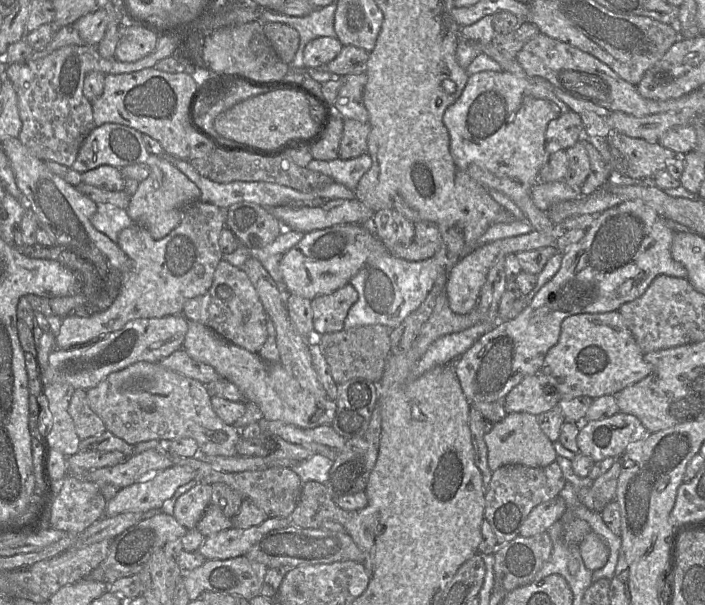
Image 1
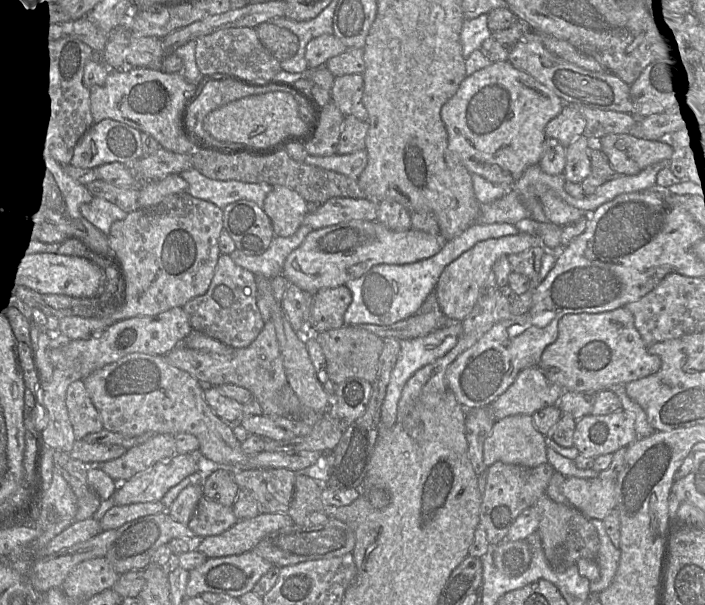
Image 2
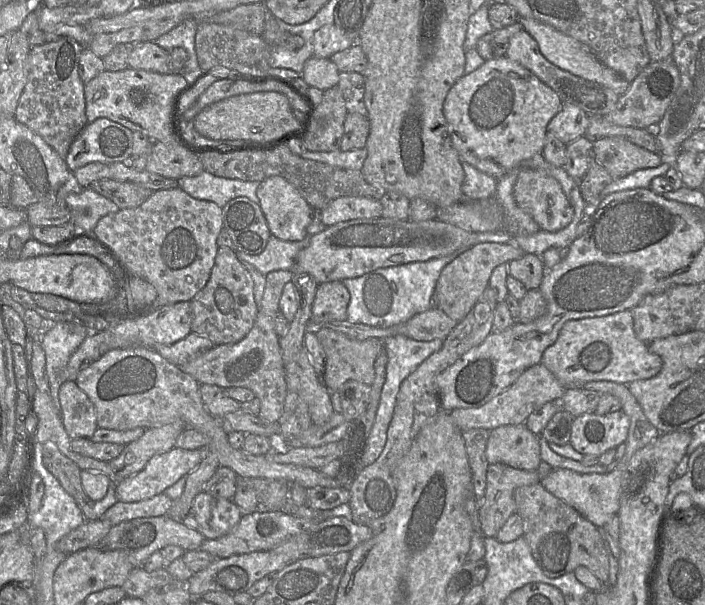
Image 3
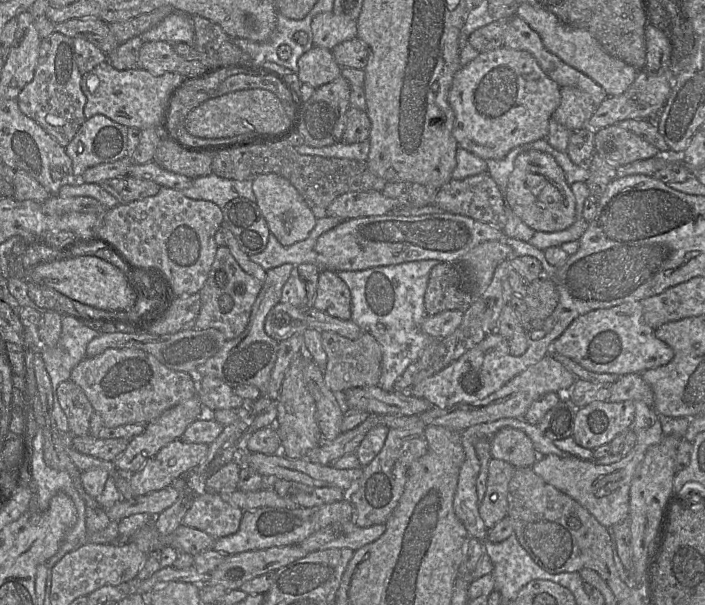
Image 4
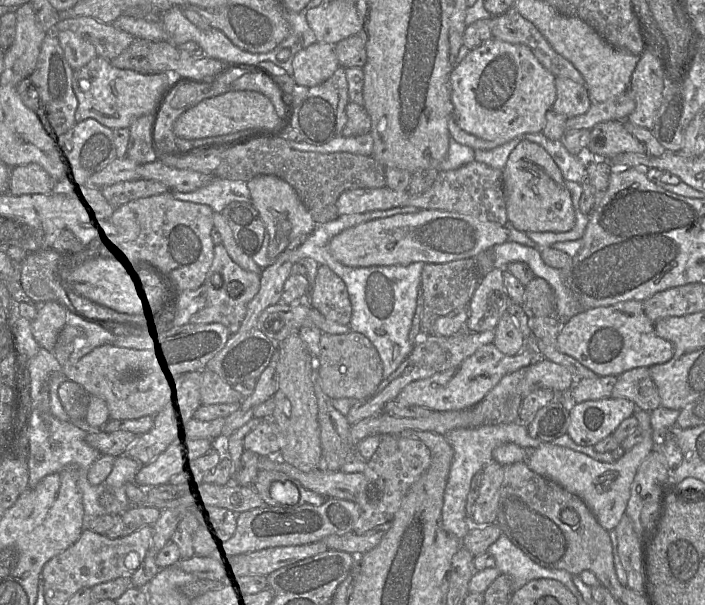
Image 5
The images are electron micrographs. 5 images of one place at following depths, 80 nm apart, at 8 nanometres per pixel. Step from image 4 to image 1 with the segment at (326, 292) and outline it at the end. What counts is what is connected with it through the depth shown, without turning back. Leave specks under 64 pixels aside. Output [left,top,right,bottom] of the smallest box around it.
[311,283,357,336]

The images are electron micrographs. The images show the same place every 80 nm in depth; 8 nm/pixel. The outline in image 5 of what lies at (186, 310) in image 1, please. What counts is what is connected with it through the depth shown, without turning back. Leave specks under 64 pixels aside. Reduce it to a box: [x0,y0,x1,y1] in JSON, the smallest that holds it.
[190,243,260,333]

